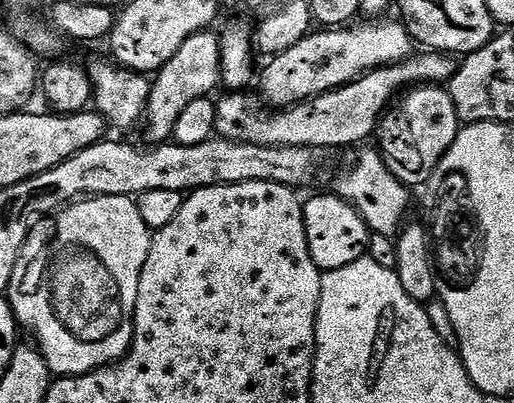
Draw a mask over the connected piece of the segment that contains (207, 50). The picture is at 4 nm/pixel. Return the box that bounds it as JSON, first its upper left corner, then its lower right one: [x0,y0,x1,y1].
[144,29,221,144]

